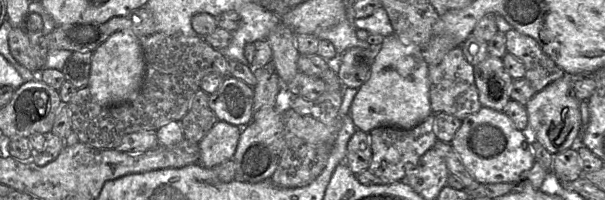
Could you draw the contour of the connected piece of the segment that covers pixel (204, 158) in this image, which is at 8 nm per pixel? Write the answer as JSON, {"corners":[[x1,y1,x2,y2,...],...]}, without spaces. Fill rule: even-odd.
{"corners":[[218,121,200,141,200,159,197,164,213,169,234,157,240,139,241,128]]}

